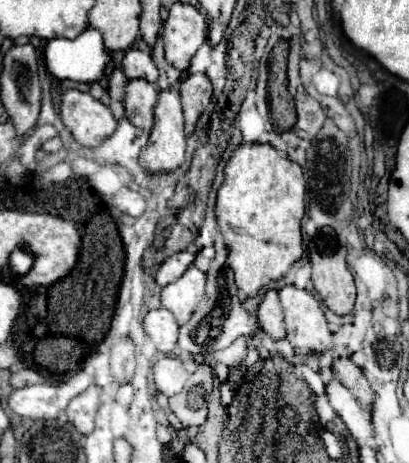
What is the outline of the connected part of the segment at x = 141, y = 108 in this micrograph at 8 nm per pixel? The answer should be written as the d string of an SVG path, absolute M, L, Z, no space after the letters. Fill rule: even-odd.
M131 79L125 87L125 117L131 125L151 131L153 127L153 107L157 103L155 87L145 79Z

